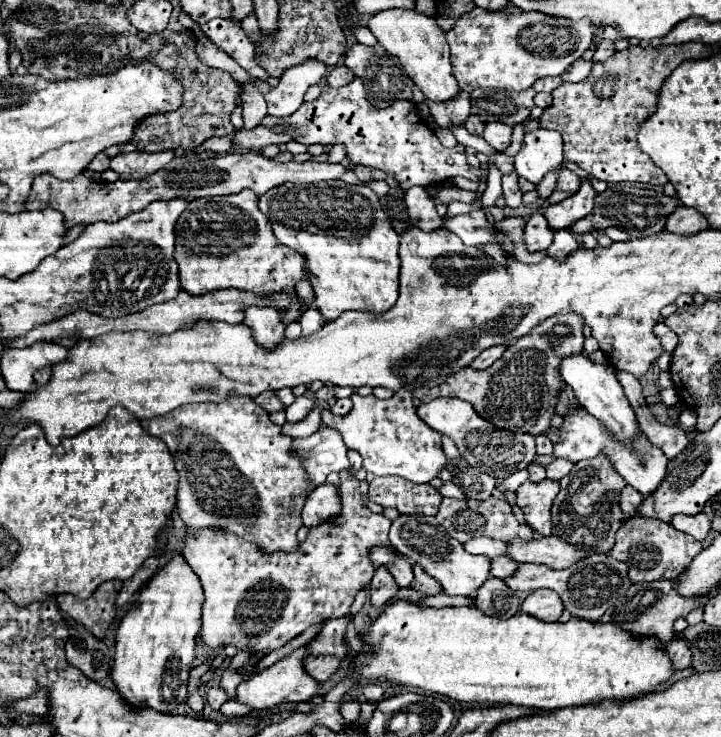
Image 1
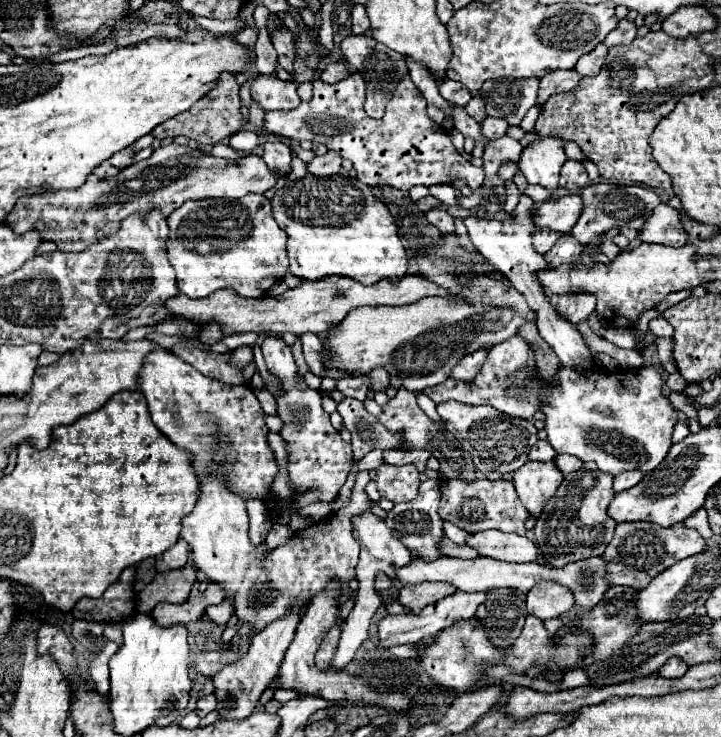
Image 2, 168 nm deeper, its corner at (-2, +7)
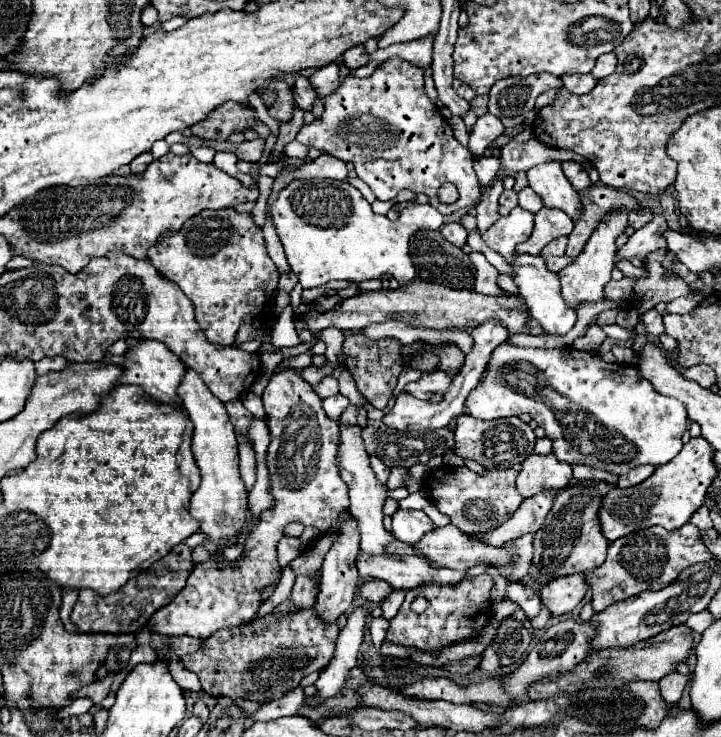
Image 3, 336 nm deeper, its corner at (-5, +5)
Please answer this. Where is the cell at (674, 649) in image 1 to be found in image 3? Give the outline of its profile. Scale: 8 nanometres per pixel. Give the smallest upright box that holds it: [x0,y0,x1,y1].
[658,672,690,706]

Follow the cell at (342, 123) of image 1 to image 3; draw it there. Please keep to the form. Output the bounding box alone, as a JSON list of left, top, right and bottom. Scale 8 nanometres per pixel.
[296,58,480,216]

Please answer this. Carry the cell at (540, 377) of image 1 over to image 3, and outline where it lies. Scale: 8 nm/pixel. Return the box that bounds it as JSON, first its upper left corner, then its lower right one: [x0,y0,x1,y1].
[558,210,628,308]

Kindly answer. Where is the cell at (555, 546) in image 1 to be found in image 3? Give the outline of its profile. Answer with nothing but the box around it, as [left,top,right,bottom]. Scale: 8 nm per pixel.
[414,524,510,572]

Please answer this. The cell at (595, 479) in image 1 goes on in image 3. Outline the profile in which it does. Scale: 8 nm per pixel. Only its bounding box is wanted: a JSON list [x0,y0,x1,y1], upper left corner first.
[534,482,612,578]

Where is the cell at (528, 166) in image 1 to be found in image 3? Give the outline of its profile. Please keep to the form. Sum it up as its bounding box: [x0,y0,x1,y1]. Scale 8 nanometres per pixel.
[526,162,582,222]

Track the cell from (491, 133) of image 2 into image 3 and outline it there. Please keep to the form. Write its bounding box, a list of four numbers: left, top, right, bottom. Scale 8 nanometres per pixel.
[468,114,504,158]

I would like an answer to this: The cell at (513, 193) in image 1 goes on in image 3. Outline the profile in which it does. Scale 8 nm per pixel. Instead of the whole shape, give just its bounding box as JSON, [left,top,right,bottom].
[498,190,518,216]

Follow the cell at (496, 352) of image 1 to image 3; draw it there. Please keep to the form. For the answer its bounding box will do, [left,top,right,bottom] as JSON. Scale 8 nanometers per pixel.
[402,372,452,400]

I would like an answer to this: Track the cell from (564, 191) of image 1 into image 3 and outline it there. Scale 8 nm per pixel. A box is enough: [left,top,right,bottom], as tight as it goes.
[562,162,590,192]

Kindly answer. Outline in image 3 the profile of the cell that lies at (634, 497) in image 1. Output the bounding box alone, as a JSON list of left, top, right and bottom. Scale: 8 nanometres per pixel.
[618,466,656,488]

